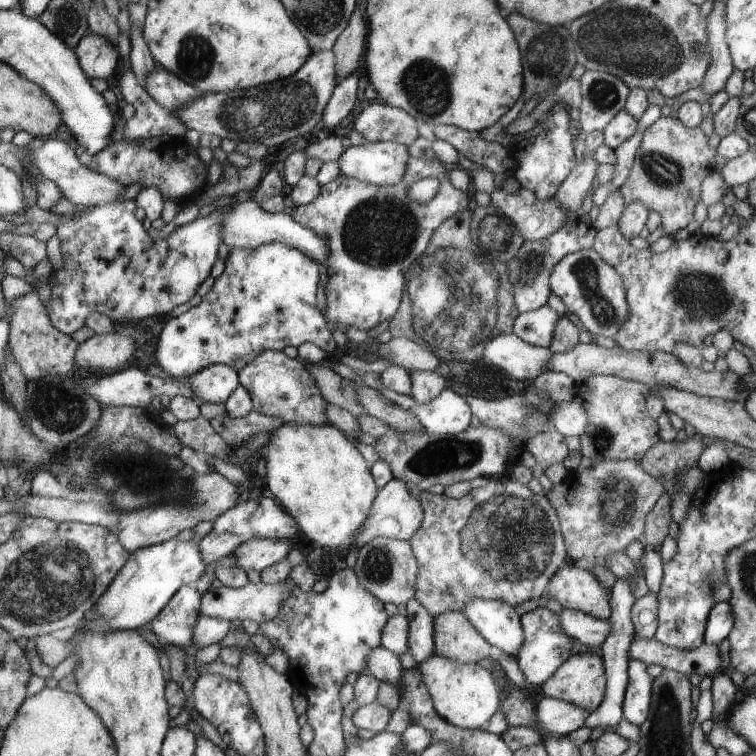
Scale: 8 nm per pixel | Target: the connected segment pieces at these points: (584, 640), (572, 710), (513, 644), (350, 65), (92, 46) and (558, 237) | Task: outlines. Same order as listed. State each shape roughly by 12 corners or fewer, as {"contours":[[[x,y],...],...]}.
{"contours":[[[568,608],[560,626],[570,638],[595,649],[612,630],[608,619]],[[539,696],[542,732],[569,736],[585,726],[588,710]],[[474,600],[462,612],[494,648],[516,658],[524,644],[513,606]],[[358,8],[333,46],[337,82],[354,74],[368,50],[369,26]],[[86,36],[74,48],[90,78],[118,71],[118,48],[102,36]],[[570,218],[542,241],[524,241],[510,268],[521,313],[546,305],[552,268],[592,249],[593,223]]]}

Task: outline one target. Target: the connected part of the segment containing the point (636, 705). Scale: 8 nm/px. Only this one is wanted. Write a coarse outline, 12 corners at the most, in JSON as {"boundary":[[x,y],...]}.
{"boundary":[[632,659],[623,718],[639,727],[652,702],[648,665]]}

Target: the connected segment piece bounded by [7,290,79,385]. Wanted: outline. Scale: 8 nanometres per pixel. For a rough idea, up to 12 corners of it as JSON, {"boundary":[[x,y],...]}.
{"boundary":[[35,290],[18,296],[7,344],[28,385],[75,368],[79,343]]}

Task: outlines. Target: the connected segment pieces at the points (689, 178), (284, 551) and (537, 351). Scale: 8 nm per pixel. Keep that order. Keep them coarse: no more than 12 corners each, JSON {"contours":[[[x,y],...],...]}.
{"contours":[[[659,117],[644,132],[624,204],[670,235],[686,228],[714,152],[700,127]],[[252,538],[233,555],[236,568],[261,571],[292,549],[288,540]],[[500,334],[481,360],[514,380],[546,374],[551,350]]]}

